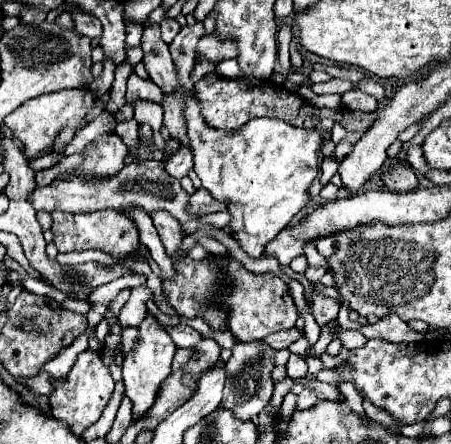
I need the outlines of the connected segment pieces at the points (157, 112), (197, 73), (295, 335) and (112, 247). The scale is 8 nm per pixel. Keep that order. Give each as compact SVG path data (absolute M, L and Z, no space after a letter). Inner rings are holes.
M137 101L134 105L134 118L138 123L141 123L142 120L152 127L155 145L163 151L165 159L169 159L173 153L165 149L165 141L163 141L163 137L160 132L163 121L163 109L161 105L153 101Z
M199 57L199 59L197 59L197 63L195 63L195 68L191 73L191 81L193 81L193 83L197 83L197 81L199 81L199 79L203 79L205 75L213 73L213 71L215 71L215 67L217 67L217 63L207 61L207 59Z
M291 327L287 331L281 331L281 333L275 333L275 335L269 335L265 341L273 347L273 349L287 349L291 343L295 343L299 337L303 337L305 331L303 329L297 329L297 327Z
M53 211L53 243L57 245L59 251L89 251L89 249L99 249L107 253L109 257L121 257L121 259L141 259L135 255L141 251L141 239L139 239L139 229L135 221L125 215L123 211L97 211L97 213L63 213L63 211Z

